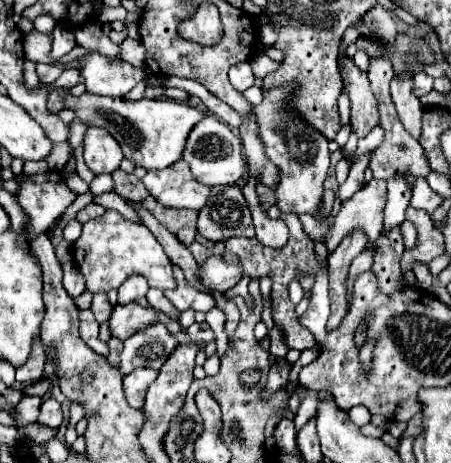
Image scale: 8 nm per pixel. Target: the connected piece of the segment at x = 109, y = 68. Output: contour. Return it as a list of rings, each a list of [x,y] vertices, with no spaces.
[[[90,53],[80,59],[84,75],[84,85],[88,93],[108,95],[108,97],[124,97],[136,83],[148,77],[144,67],[134,67],[120,59],[108,59],[100,53]]]

